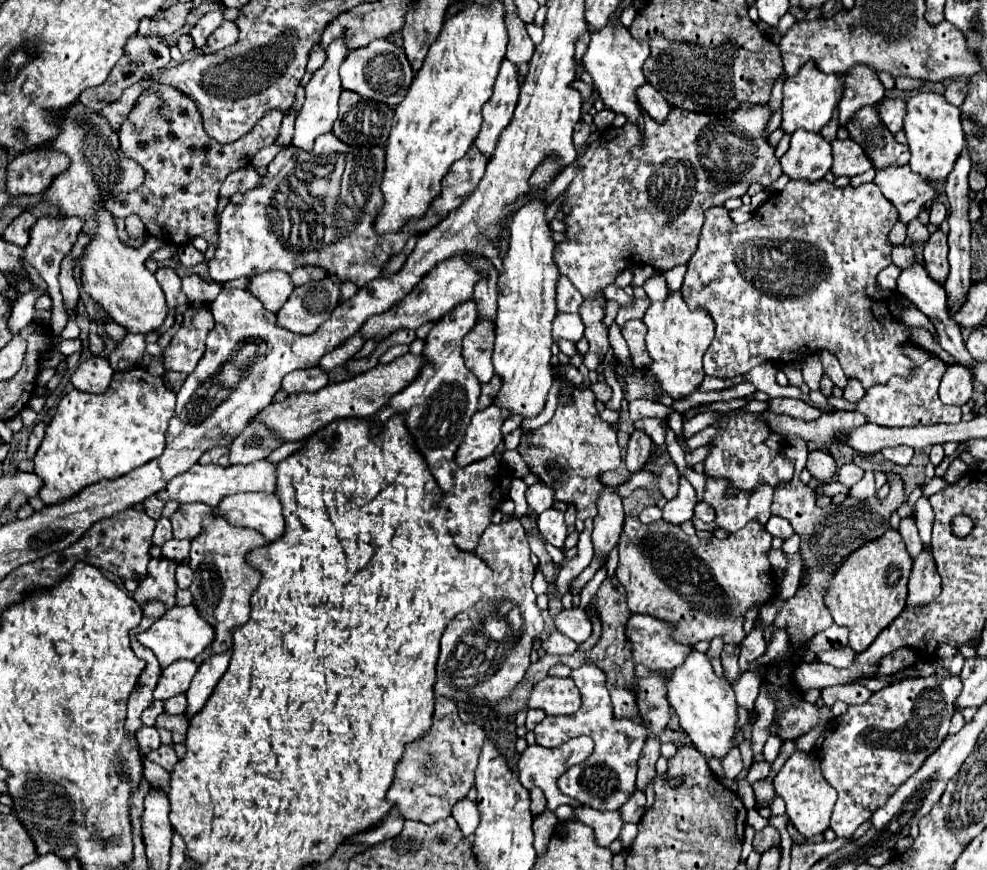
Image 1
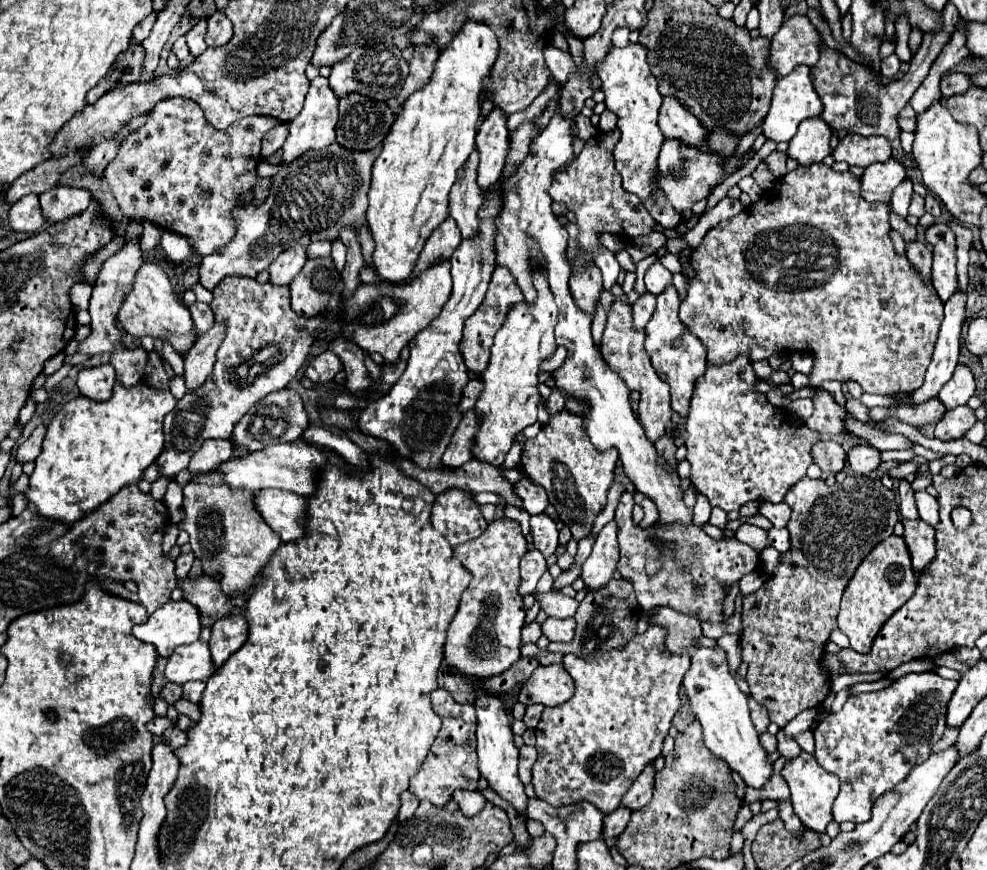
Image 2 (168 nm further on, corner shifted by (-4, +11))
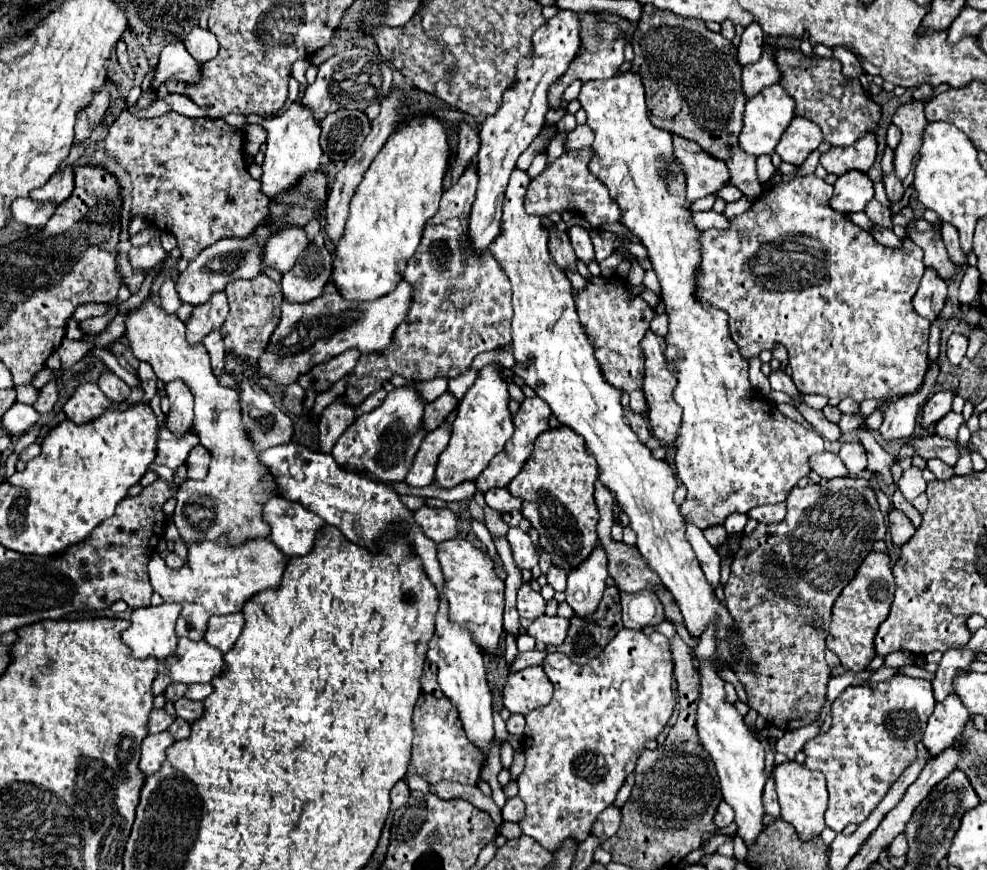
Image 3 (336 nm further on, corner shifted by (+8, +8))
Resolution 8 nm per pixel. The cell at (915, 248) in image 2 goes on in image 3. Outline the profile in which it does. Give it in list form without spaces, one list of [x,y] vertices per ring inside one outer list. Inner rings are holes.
[[[876,226],[874,230],[872,230],[872,236],[880,242],[880,244],[884,244],[884,246],[894,246],[894,248],[900,248],[900,244],[902,244],[902,240],[892,232],[892,230],[888,230],[888,228],[882,228],[882,226]]]

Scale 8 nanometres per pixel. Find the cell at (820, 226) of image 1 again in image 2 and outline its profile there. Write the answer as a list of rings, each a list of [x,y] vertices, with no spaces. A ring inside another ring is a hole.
[[[814,163],[810,167],[798,165],[794,171],[782,177],[778,181],[778,197],[774,193],[768,193],[766,197],[758,199],[750,207],[746,207],[742,213],[734,215],[728,221],[718,223],[714,229],[706,233],[698,249],[692,251],[692,267],[696,271],[696,277],[690,279],[688,295],[679,307],[679,318],[694,337],[698,337],[706,349],[708,349],[708,361],[710,363],[722,363],[730,361],[732,357],[738,357],[744,351],[750,351],[752,361],[768,359],[774,353],[786,353],[786,351],[810,351],[814,355],[814,367],[810,371],[810,385],[820,387],[824,381],[856,381],[866,393],[876,395],[890,395],[890,393],[912,393],[924,383],[924,373],[930,365],[932,349],[938,339],[938,331],[944,319],[944,305],[936,297],[936,291],[930,283],[926,283],[916,269],[910,265],[908,257],[896,255],[892,241],[888,239],[888,203],[868,203],[860,197],[860,179],[854,177],[850,171],[836,173],[824,163]],[[788,225],[798,227],[814,227],[818,231],[778,231]]]

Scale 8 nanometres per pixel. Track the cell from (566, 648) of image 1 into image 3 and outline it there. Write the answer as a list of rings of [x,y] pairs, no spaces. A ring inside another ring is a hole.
[[[540,616],[536,618],[528,628],[526,632],[534,638],[534,640],[540,640],[544,642],[546,646],[552,644],[552,646],[558,646],[564,642],[566,638],[566,632],[568,632],[568,620],[566,618],[560,618],[560,616]]]

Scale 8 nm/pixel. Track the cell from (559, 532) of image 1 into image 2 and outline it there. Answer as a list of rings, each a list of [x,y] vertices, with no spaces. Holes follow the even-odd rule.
[[[532,515],[530,517],[530,531],[534,539],[534,547],[544,555],[550,557],[558,547],[558,529],[556,523],[548,515]]]

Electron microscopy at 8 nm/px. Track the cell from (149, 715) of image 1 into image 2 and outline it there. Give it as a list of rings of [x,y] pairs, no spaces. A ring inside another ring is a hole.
[[[166,683],[162,693],[160,693],[168,703],[176,703],[178,699],[182,699],[182,685],[174,685],[174,683]]]

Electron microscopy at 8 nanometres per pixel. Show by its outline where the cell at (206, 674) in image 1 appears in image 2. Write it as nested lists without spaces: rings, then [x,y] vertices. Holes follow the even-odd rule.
[[[230,615],[216,621],[212,625],[212,637],[208,643],[214,663],[222,667],[224,661],[244,645],[246,637],[248,637],[248,621],[244,615]]]

